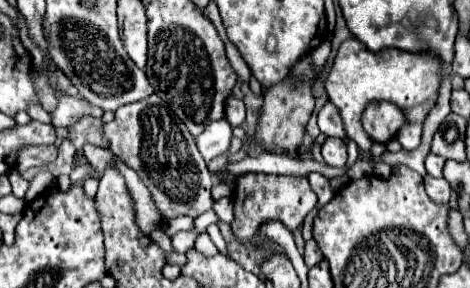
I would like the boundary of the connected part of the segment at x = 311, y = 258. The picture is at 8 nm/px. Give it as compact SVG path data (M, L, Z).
M313 238L305 244L305 254L303 254L303 258L305 258L307 268L313 268L315 264L319 264L319 262L323 260L323 254L321 254L317 242L313 242Z

